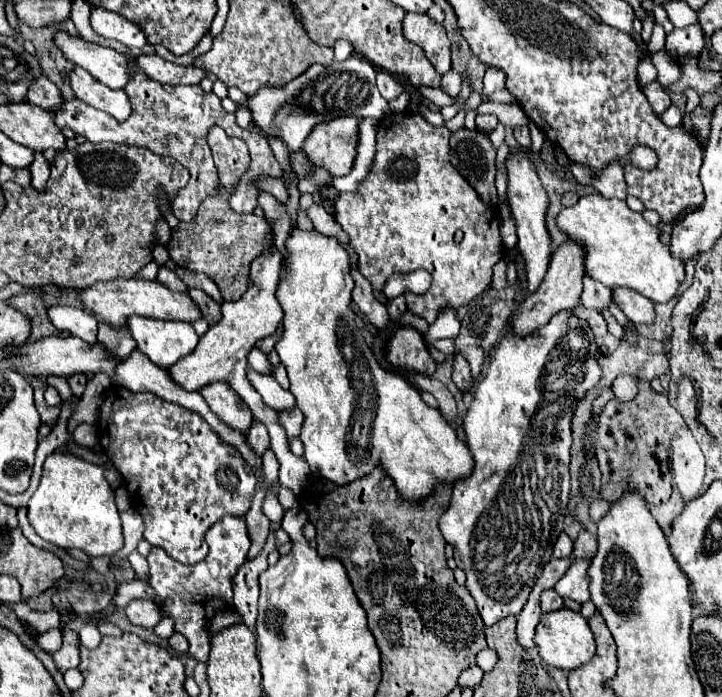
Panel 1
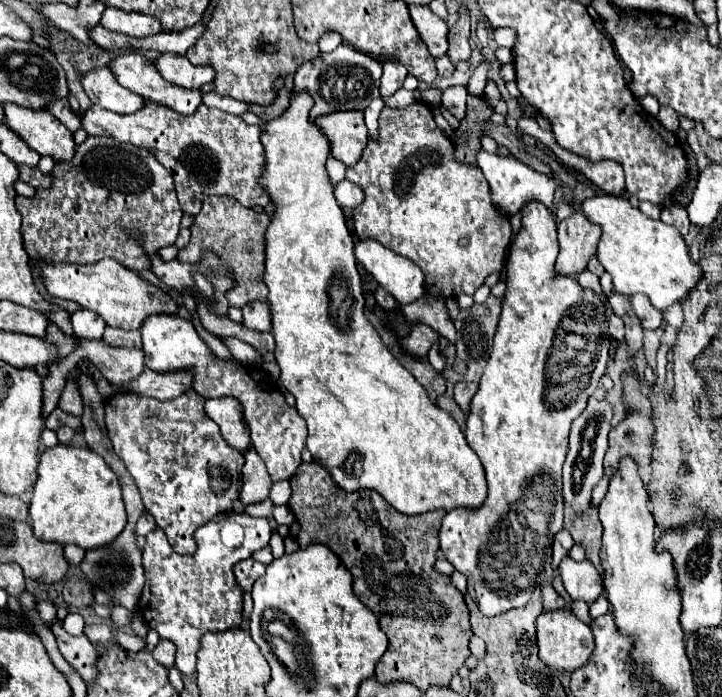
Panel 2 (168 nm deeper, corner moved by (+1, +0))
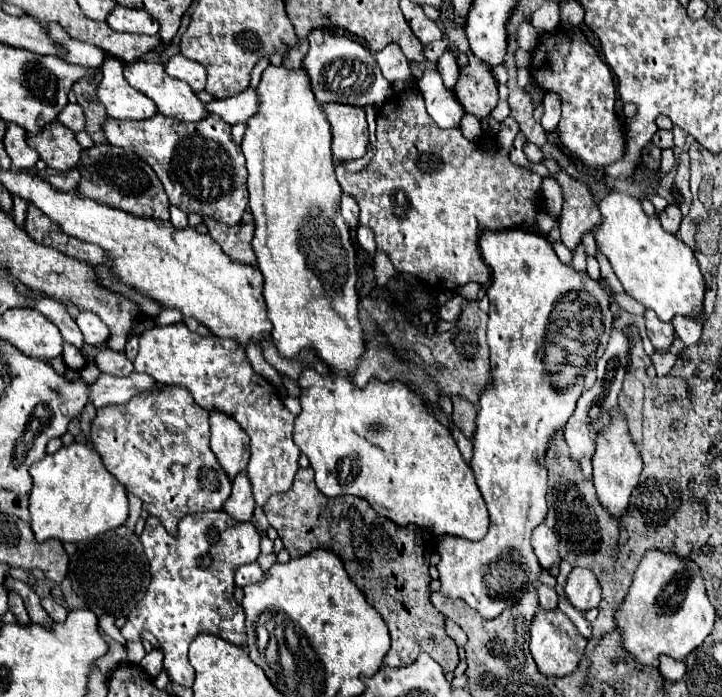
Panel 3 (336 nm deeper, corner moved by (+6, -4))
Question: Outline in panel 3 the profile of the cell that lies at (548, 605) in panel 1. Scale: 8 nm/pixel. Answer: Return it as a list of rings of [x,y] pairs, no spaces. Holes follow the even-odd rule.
[[[539,584],[537,592],[539,592],[539,606],[543,610],[555,610],[557,608],[557,592],[551,586]]]

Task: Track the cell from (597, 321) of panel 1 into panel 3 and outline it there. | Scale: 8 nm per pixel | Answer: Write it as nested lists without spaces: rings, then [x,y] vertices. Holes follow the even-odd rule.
[[[627,328],[627,332],[629,332],[629,338],[631,338],[631,354],[629,354],[631,366],[633,368],[647,368],[647,366],[651,366],[651,358],[643,350],[639,332],[635,328]]]

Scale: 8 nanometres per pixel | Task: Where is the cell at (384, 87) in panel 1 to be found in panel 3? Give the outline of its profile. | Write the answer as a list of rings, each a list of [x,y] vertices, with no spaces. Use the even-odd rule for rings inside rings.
[[[387,46],[385,50],[375,54],[377,66],[381,68],[383,76],[387,82],[395,82],[395,80],[407,80],[413,78],[411,70],[409,70],[409,62],[407,58],[401,54],[399,46]]]

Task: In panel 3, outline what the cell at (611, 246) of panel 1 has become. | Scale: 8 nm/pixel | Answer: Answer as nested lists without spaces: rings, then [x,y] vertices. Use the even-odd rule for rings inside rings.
[[[611,192],[597,208],[601,212],[601,224],[595,232],[595,240],[601,254],[611,262],[625,292],[645,308],[655,310],[663,322],[671,322],[675,314],[697,316],[703,308],[705,280],[693,250],[677,240],[677,236],[665,232],[655,216],[647,216],[641,210],[641,202],[631,194]]]

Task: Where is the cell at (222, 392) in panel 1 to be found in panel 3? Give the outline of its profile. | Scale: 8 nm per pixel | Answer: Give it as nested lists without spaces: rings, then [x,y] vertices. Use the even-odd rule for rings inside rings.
[[[221,410],[209,412],[211,422],[211,450],[219,464],[227,470],[233,480],[239,472],[247,468],[249,462],[249,436],[247,432]]]

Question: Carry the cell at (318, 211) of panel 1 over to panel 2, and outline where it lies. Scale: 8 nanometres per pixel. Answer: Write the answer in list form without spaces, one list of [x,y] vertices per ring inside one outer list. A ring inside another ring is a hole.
[[[360,240],[354,248],[356,258],[364,264],[364,268],[378,280],[378,284],[382,284],[400,304],[410,304],[414,300],[418,300],[420,296],[424,296],[426,286],[424,286],[424,274],[422,270],[410,262],[408,258],[400,258],[398,254],[390,252],[390,248],[384,248],[378,240]]]

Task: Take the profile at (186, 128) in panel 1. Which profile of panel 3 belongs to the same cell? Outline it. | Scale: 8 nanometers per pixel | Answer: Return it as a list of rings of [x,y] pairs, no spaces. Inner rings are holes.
[[[161,112],[147,120],[107,118],[103,122],[103,134],[111,146],[129,148],[139,154],[159,176],[169,202],[181,208],[185,214],[213,216],[229,226],[241,222],[241,216],[247,208],[245,158],[241,146],[237,152],[237,142],[231,138],[231,124],[217,114],[209,114],[197,122],[179,122],[175,118],[163,116]]]

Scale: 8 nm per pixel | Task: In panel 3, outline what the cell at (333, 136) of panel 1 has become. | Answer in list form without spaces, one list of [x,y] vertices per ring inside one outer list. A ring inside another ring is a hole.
[[[349,104],[323,106],[333,134],[333,156],[337,160],[357,160],[367,152],[369,128],[365,110]]]

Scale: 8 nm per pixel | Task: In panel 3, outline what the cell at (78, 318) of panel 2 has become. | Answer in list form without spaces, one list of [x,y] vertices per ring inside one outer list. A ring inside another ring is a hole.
[[[81,312],[77,316],[77,326],[81,328],[83,336],[85,336],[85,342],[87,344],[93,344],[93,346],[99,346],[103,342],[109,340],[109,328],[107,324],[93,312]]]

